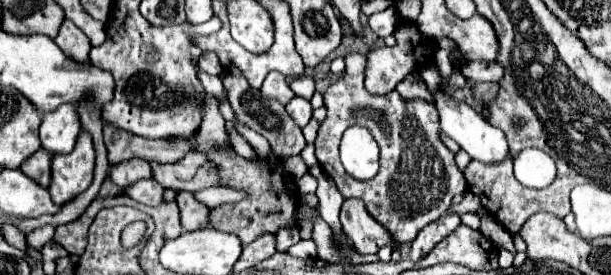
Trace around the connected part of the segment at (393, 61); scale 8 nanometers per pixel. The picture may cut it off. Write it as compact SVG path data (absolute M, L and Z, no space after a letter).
M401 21L399 28L395 30L397 46L384 46L378 49L372 49L367 53L367 68L365 68L365 88L371 94L387 94L389 90L395 88L419 62L427 62L434 57L435 47L433 44L427 44L423 34L419 32L415 22Z

